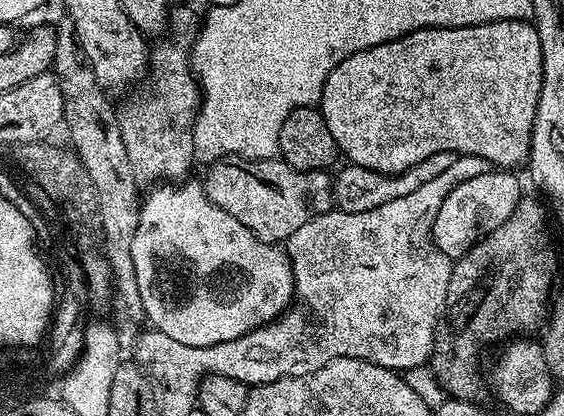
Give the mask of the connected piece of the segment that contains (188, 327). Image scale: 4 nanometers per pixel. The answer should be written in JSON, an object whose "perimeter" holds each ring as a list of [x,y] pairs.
{"perimeter":[[[183,180],[178,184],[159,184],[150,191],[151,195],[142,199],[139,208],[139,223],[137,232],[131,241],[131,251],[133,252],[133,268],[137,272],[137,288],[141,288],[141,304],[147,320],[151,320],[150,325],[156,330],[165,332],[173,340],[181,344],[190,346],[212,346],[221,344],[225,340],[237,340],[245,336],[249,331],[256,330],[257,327],[263,326],[266,322],[272,322],[279,317],[295,296],[295,281],[293,280],[293,268],[287,258],[286,249],[280,248],[274,242],[262,242],[257,235],[249,228],[245,228],[229,212],[217,208],[213,200],[203,190],[202,181]]]}

